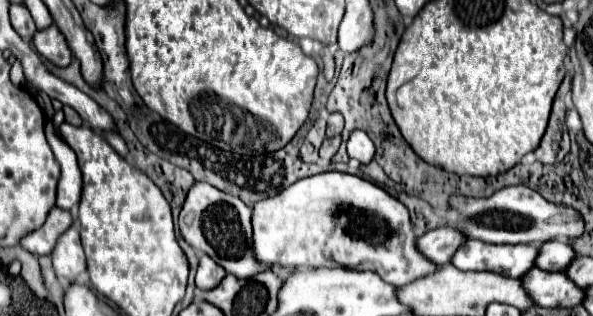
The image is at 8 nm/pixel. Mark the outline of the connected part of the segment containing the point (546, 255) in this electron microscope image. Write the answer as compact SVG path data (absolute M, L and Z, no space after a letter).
M554 239L538 247L538 259L534 259L534 265L544 271L564 271L574 257L576 253L568 243Z

